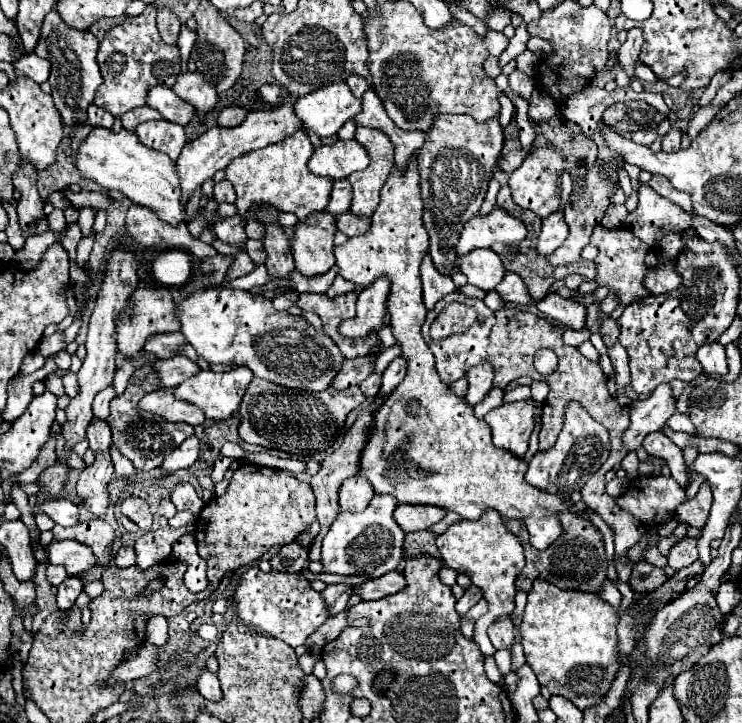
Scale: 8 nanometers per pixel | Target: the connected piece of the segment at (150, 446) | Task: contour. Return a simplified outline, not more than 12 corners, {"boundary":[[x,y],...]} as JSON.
{"boundary":[[157,374],[113,398],[113,444],[137,470],[159,468],[193,434],[189,424],[139,410]]}

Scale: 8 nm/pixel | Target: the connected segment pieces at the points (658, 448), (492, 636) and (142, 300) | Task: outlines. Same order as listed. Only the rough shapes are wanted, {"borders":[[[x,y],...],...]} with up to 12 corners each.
{"borders":[[[663,432],[645,436],[649,456],[665,460],[681,488],[689,484],[681,448]],[[511,618],[497,620],[487,634],[493,646],[513,644]],[[137,288],[119,314],[117,346],[141,354],[149,336],[177,332],[169,288]]]}

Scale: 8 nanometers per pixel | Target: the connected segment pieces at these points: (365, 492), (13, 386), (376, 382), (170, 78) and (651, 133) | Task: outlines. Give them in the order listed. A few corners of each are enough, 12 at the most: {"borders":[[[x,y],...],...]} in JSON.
{"borders":[[[361,474],[347,478],[339,488],[339,506],[359,512],[375,496]],[[47,358],[45,366],[29,376],[17,374],[9,382],[3,412],[15,422],[33,400],[33,382],[45,380],[57,370]],[[371,374],[361,382],[367,398],[375,398],[381,390],[381,374]],[[153,6],[99,44],[105,82],[93,102],[113,116],[171,88],[179,48],[161,42]],[[655,128],[637,130],[631,140],[649,146],[657,138]]]}

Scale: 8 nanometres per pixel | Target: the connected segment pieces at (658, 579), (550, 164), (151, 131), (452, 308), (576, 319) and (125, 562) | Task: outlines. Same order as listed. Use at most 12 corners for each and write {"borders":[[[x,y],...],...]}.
{"borders":[[[645,560],[631,574],[633,590],[657,590],[669,576]],[[533,148],[509,178],[515,204],[547,218],[561,206],[565,162]],[[167,120],[135,128],[141,144],[177,160],[185,130]],[[447,304],[431,324],[431,338],[463,334],[477,312]],[[551,292],[537,310],[569,330],[585,328],[585,306]],[[121,546],[115,564],[129,568],[135,564],[135,550]]]}

